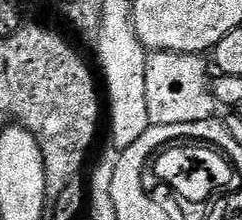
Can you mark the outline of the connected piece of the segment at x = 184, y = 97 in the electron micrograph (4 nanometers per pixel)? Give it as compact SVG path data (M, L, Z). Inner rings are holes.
M154 51L149 54L146 61L146 100L151 126L190 125L194 121L206 121L217 114L215 111L218 111L218 104L212 96L208 75L210 67L202 60L200 55L183 55L177 51Z

